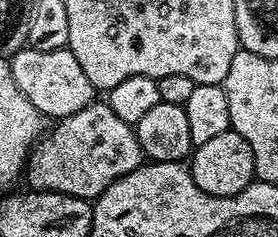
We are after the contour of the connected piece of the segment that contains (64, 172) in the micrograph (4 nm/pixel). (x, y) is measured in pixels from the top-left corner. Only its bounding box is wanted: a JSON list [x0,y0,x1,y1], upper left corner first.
[26,101,146,201]

